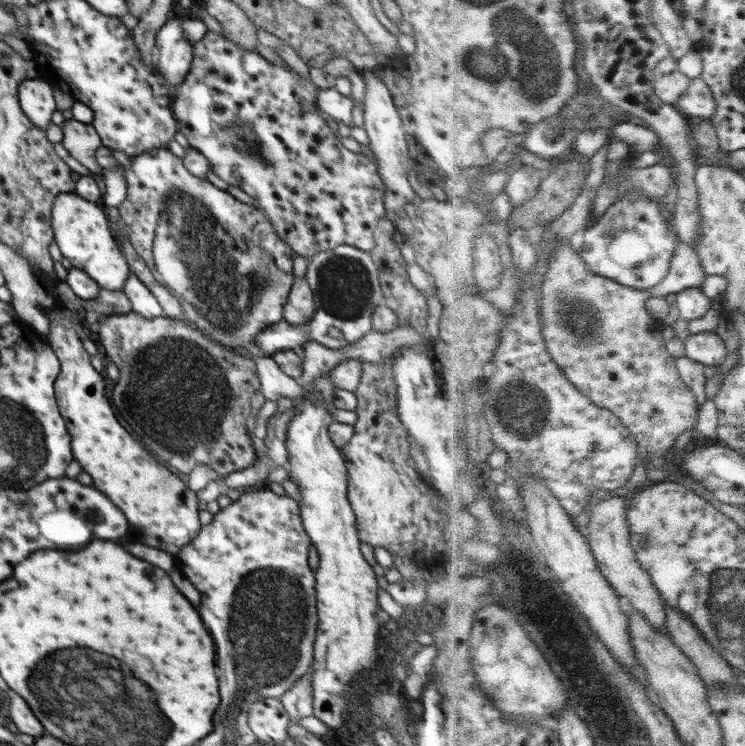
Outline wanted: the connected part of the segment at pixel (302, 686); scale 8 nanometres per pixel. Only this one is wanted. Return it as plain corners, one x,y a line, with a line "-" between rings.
312,671
306,673
306,676
302,676
280,700
294,724
298,724
302,718
313,716

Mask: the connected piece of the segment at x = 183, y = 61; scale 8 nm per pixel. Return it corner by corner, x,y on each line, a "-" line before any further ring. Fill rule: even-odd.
168,19
167,23
159,28
155,43
158,48
156,69
170,87
178,87
188,74
194,58
193,45
184,36
182,20

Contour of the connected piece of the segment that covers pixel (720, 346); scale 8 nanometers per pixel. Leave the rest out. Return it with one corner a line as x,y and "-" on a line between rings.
717,332
694,334
686,341
686,354
709,366
719,367
728,358
729,346

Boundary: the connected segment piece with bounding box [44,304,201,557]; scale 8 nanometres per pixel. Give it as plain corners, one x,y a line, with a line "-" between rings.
60,304
44,310
50,321
45,339
61,364
54,388
60,414
72,436
74,458
80,462
82,470
92,476
94,486
128,516
132,532
152,538
152,542
142,544
166,548
167,553
175,557
200,532
197,492
185,483
182,475
160,466
116,420
111,401
104,393
105,379
92,367
90,355
64,312
67,313

